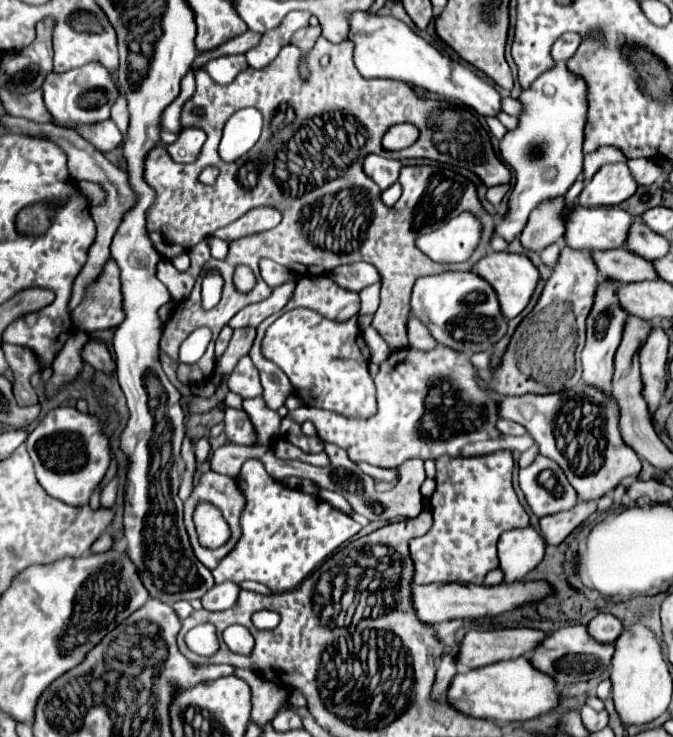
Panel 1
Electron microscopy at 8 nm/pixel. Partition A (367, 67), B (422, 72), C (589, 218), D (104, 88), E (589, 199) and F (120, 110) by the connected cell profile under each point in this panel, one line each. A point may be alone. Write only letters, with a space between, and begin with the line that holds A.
A B
C
D
E
F

